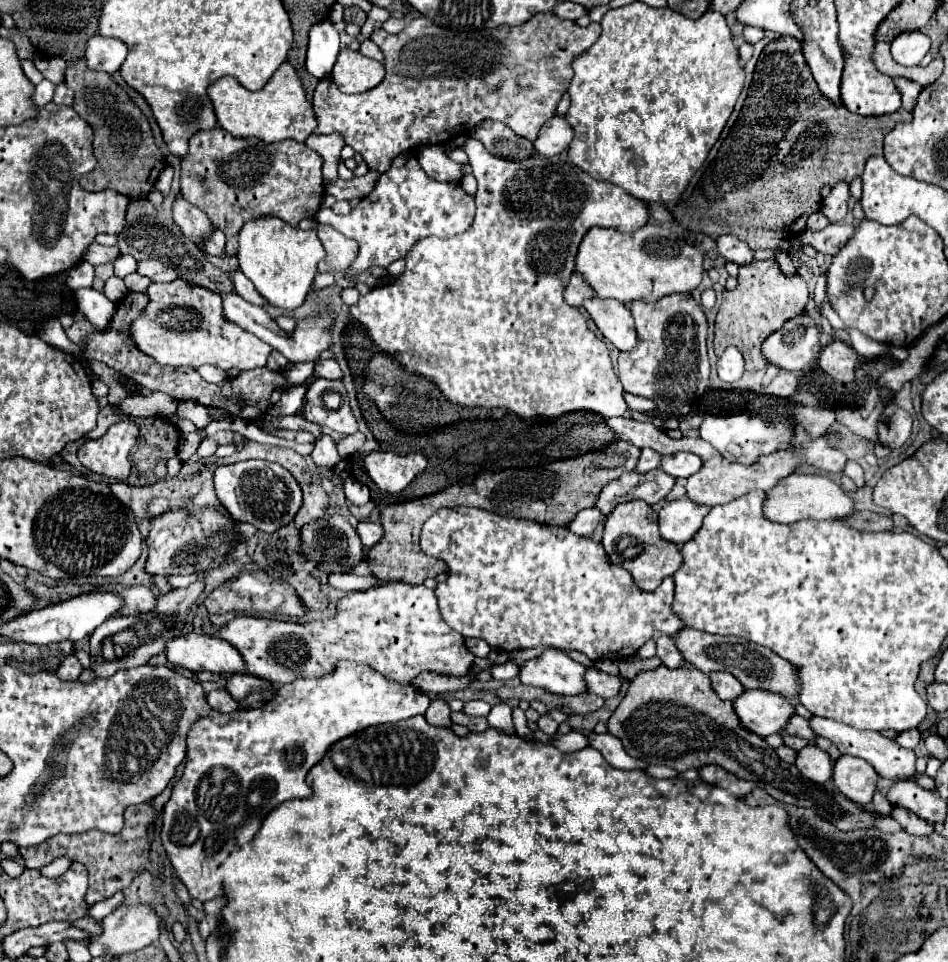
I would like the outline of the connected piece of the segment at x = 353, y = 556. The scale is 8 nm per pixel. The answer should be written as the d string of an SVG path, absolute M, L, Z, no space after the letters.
M342 515L320 517L320 519L310 521L308 525L304 525L300 529L300 541L298 541L296 551L300 555L304 555L308 561L318 563L318 569L328 573L328 575L330 573L350 573L360 561L366 559L360 535Z

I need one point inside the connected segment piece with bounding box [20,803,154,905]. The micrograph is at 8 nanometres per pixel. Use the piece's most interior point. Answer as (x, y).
(112, 861)

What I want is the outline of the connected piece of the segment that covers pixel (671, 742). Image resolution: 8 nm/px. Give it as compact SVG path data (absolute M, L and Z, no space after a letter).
M690 663L678 669L660 665L650 671L640 671L634 679L630 679L626 697L606 725L608 733L622 741L630 757L642 759L648 765L668 765L678 773L700 769L702 765L720 765L738 779L752 781L780 803L814 809L818 813L824 811L824 817L840 831L874 827L876 815L844 797L832 787L830 781L826 785L818 785L808 781L792 763L782 761L780 765L776 751L762 737L748 733L748 729L736 721L730 701L720 701L720 697L712 693L708 675Z

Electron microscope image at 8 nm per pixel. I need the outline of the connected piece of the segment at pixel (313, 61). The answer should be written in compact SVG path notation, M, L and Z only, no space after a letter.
M326 19L326 21L314 23L310 29L306 69L318 79L328 77L332 73L338 53L340 53L340 39L332 21Z

